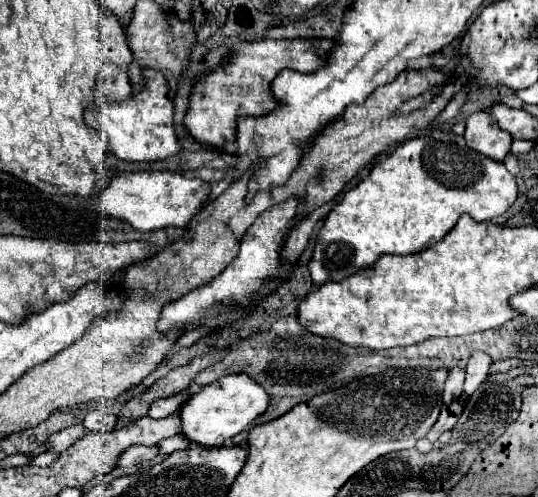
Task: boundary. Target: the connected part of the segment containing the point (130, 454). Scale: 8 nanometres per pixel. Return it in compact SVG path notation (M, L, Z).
M131 446L123 458L119 458L117 466L137 466L153 460L159 454L159 446Z

